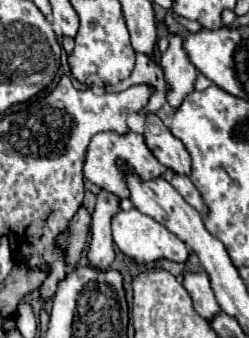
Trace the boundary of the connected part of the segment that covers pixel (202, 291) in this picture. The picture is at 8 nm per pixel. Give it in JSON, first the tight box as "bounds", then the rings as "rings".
{"bounds":[183,272,219,318],"rings":[[[199,272],[199,274],[183,274],[183,286],[185,290],[191,294],[193,298],[193,308],[199,316],[203,318],[211,318],[213,314],[219,312],[219,306],[217,306],[217,300],[213,296],[213,290],[211,290],[211,284],[209,284],[209,278],[205,272]]]}

